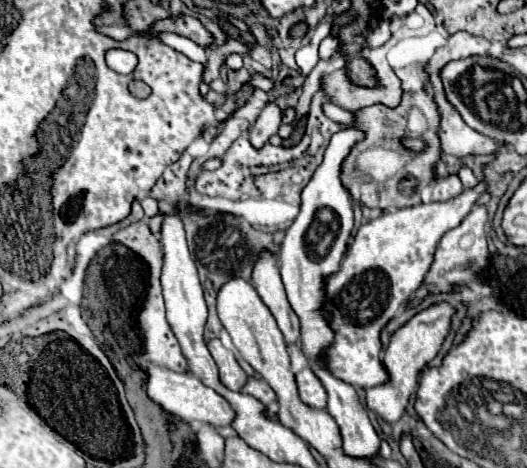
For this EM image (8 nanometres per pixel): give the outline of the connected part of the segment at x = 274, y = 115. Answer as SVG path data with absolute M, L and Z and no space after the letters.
M274 100L266 102L266 106L262 108L262 112L258 114L258 120L252 126L252 138L250 138L250 142L256 148L264 146L268 142L268 138L278 132L280 122L282 122L282 110L280 110L280 106Z

